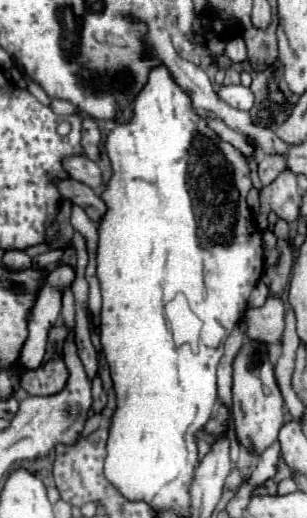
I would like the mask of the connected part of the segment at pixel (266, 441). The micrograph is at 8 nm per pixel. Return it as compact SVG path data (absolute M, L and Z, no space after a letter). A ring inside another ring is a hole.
M246 340L234 358L234 428L240 446L250 454L262 454L276 438L282 428L284 400L276 384L274 366L268 358L268 346L260 340Z

